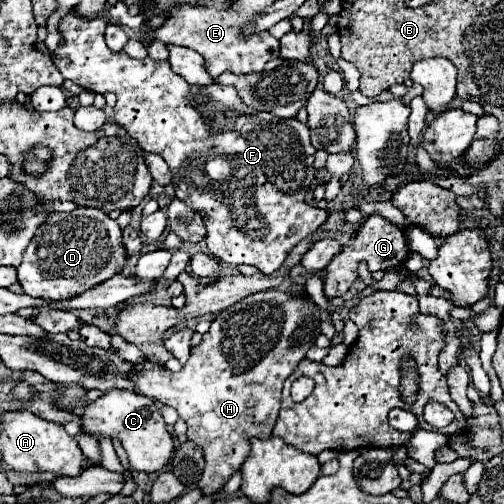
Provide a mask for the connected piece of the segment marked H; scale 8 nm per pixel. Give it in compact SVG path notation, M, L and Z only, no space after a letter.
M268 290L246 296L244 300L236 302L236 306L220 312L210 330L202 336L202 342L192 348L182 370L170 372L160 364L144 362L134 364L134 368L128 372L128 378L134 382L134 392L158 400L164 406L172 406L188 424L188 438L204 450L206 466L198 482L202 496L216 494L230 480L230 476L242 468L244 458L248 458L248 440L252 436L270 438L280 410L282 384L306 356L308 348L318 336L320 308L308 296L294 294L290 290Z

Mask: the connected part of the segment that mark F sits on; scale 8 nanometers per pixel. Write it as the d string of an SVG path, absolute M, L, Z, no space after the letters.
M66 14L58 24L64 44L52 54L52 60L56 58L56 68L66 80L90 92L114 92L118 96L114 106L116 124L126 128L144 152L160 154L174 178L180 178L184 166L184 182L174 182L174 190L188 208L204 218L210 256L234 266L256 266L262 274L276 272L288 252L304 236L316 232L328 218L326 210L318 210L304 202L306 190L316 174L316 148L310 144L308 126L296 118L278 118L246 106L234 86L186 84L184 78L170 70L168 60L134 60L126 52L112 52L104 42L104 28L106 22L102 18L86 20L76 14Z

